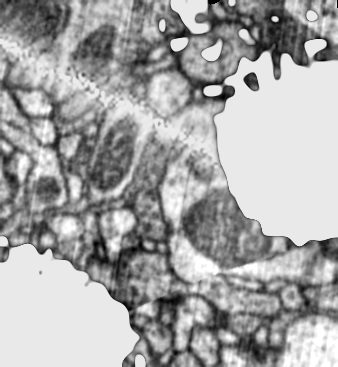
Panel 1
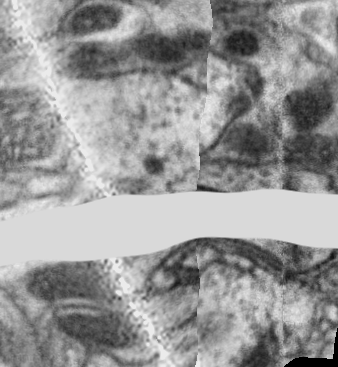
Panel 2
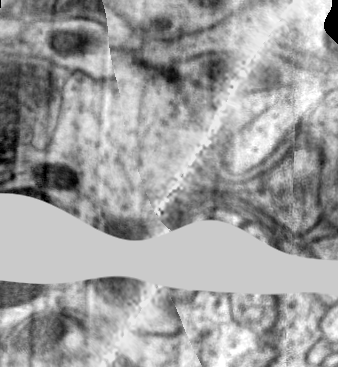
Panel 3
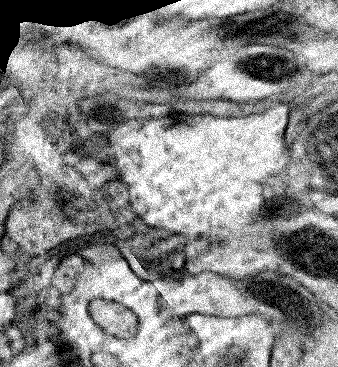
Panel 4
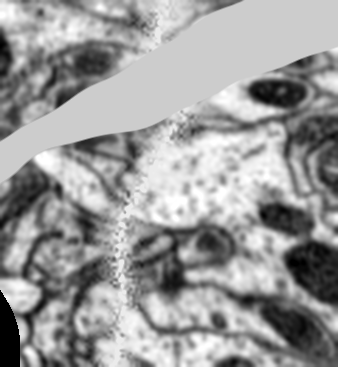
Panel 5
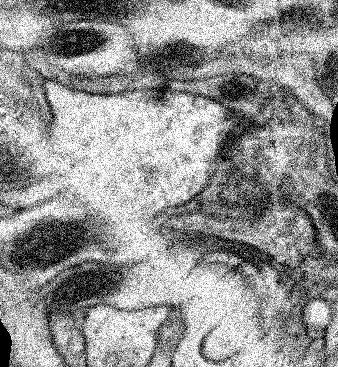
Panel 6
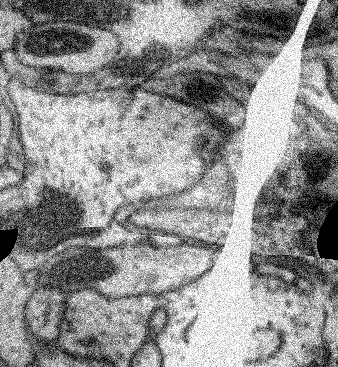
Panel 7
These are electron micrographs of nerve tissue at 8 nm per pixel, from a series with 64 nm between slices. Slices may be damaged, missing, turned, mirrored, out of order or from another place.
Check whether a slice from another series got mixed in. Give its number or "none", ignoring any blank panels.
1

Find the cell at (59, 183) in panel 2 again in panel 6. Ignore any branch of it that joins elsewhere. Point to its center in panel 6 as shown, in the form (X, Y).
(34, 195)

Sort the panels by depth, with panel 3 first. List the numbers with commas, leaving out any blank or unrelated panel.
3, 5, 4, 6, 7, 2

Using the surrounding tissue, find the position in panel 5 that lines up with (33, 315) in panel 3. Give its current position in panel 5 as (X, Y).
(312, 317)

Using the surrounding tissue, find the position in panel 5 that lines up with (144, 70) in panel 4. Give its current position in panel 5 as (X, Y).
(124, 16)

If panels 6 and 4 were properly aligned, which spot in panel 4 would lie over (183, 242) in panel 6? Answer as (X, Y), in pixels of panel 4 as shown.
(150, 263)

